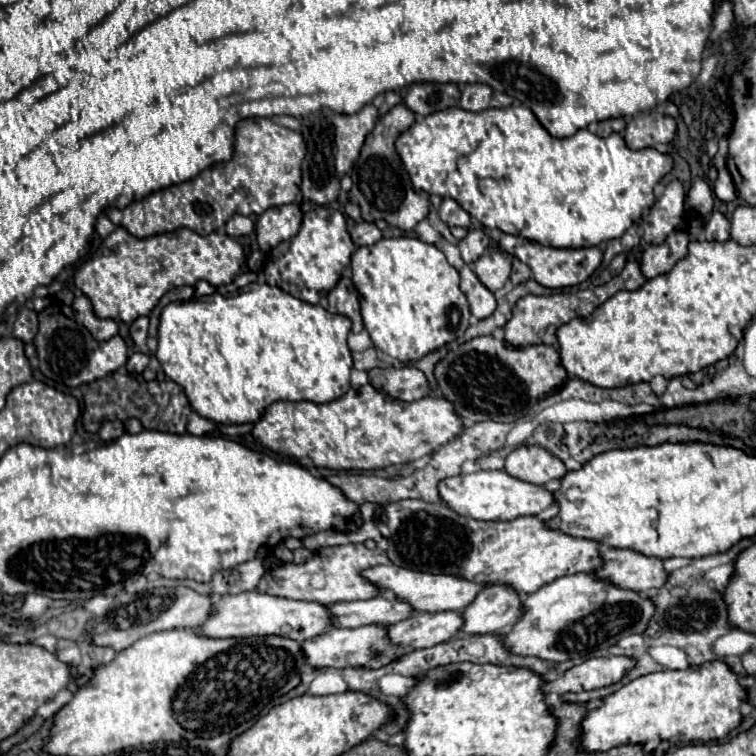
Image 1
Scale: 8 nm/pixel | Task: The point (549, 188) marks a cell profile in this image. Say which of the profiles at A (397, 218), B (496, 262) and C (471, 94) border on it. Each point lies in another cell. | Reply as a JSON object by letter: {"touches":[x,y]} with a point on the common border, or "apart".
{"A":{"touches":[403,164]},"B":"apart","C":{"touches":[474,111]}}

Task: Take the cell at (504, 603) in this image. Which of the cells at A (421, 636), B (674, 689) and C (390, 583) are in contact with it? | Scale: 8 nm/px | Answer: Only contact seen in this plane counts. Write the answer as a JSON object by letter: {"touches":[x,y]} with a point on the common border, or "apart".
{"A":{"touches":[463,623]},"B":"apart","C":{"touches":[476,597]}}

